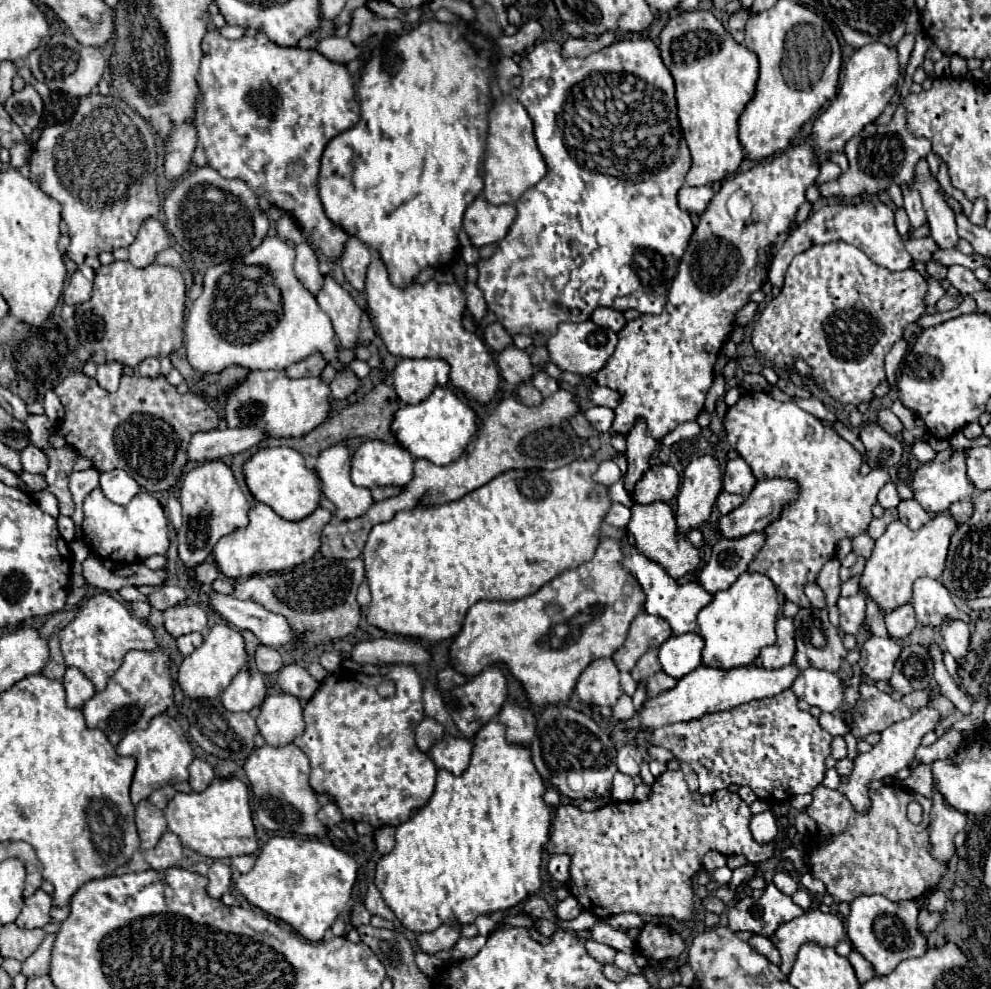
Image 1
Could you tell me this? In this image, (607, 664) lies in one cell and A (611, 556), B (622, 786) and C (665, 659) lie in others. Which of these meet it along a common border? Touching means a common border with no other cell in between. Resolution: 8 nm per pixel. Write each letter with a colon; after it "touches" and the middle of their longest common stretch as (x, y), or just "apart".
A: touches (585, 668)
B: apart
C: apart

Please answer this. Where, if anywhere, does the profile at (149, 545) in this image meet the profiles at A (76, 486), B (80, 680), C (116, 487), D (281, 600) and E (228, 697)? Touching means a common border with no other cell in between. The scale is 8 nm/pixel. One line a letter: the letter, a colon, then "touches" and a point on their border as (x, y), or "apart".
A: touches (81, 506)
B: apart
C: touches (115, 502)
D: apart
E: apart

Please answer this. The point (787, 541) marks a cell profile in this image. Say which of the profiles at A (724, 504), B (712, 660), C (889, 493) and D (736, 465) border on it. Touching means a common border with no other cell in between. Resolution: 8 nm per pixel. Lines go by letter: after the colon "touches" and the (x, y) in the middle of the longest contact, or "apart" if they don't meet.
A: apart
B: touches (768, 577)
C: touches (880, 489)
D: touches (748, 465)

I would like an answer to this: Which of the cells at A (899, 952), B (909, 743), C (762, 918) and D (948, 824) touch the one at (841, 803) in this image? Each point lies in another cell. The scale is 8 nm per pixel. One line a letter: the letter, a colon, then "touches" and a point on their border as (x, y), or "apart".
A: touches (884, 896)
B: touches (854, 806)
C: apart
D: touches (928, 837)

